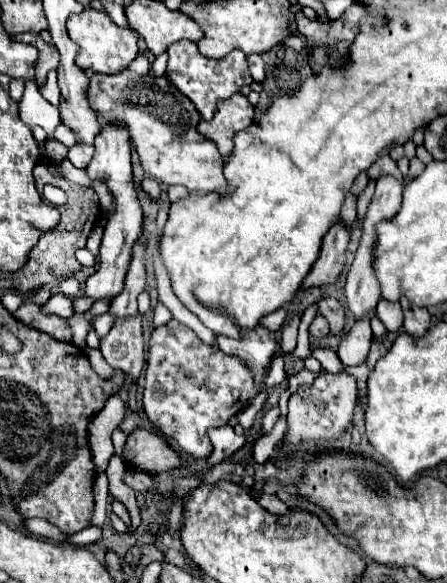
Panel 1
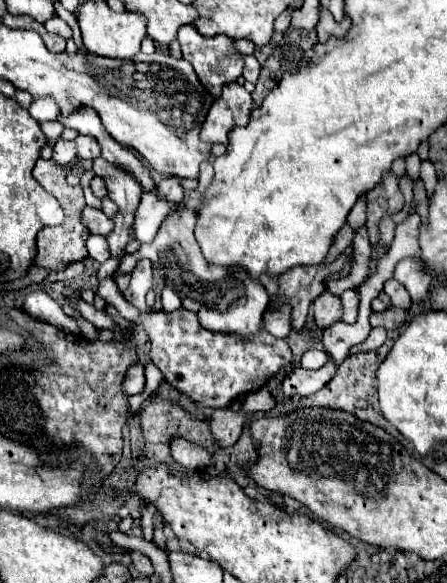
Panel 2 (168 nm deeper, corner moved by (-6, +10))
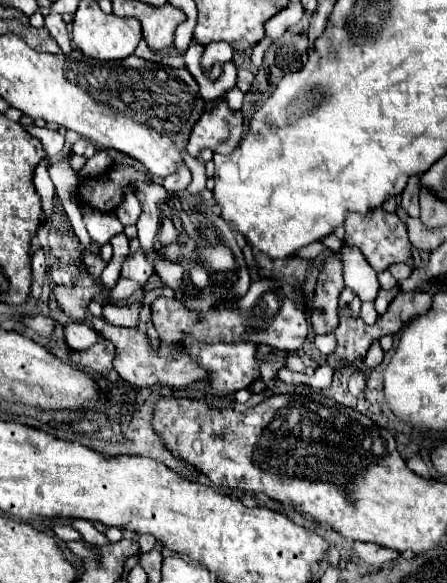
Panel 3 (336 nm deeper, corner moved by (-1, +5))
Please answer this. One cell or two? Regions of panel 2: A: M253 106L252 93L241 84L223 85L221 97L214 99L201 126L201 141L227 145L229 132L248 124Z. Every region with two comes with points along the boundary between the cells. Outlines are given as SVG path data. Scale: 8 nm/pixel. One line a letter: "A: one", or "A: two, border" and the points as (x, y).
A: one

